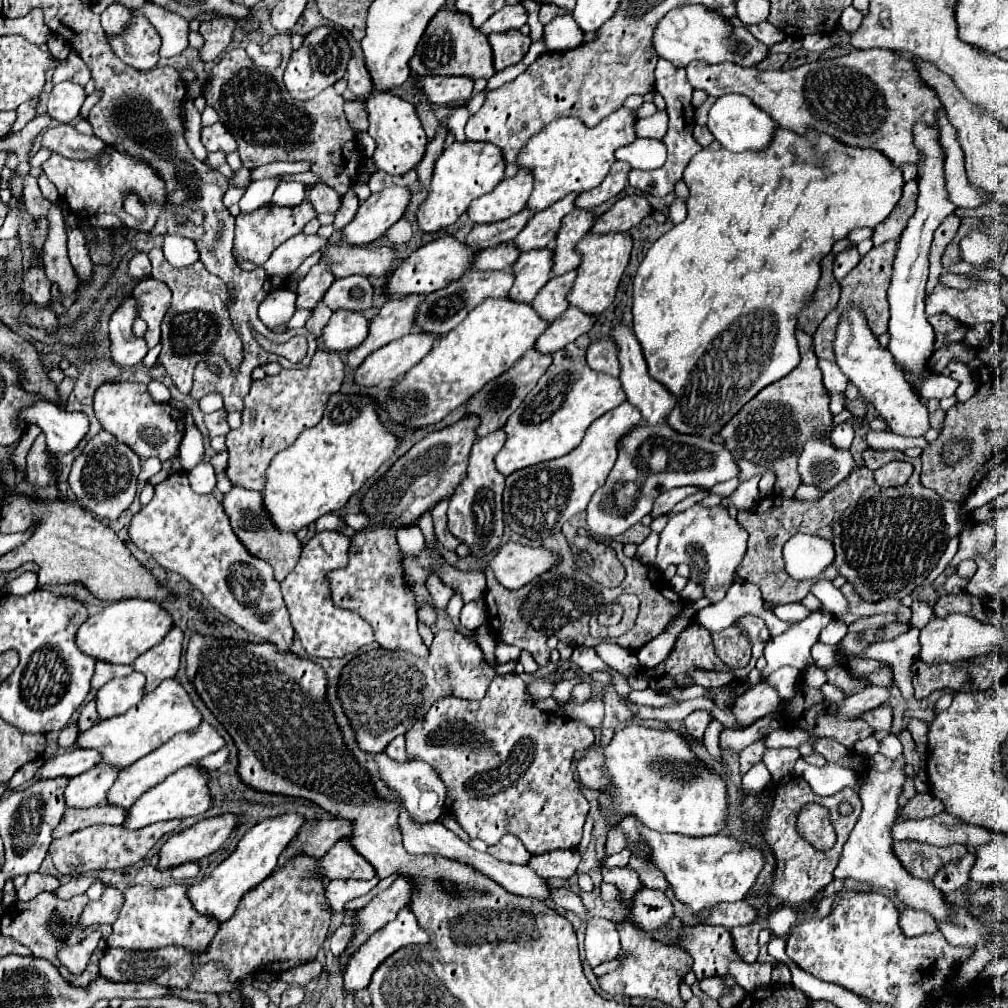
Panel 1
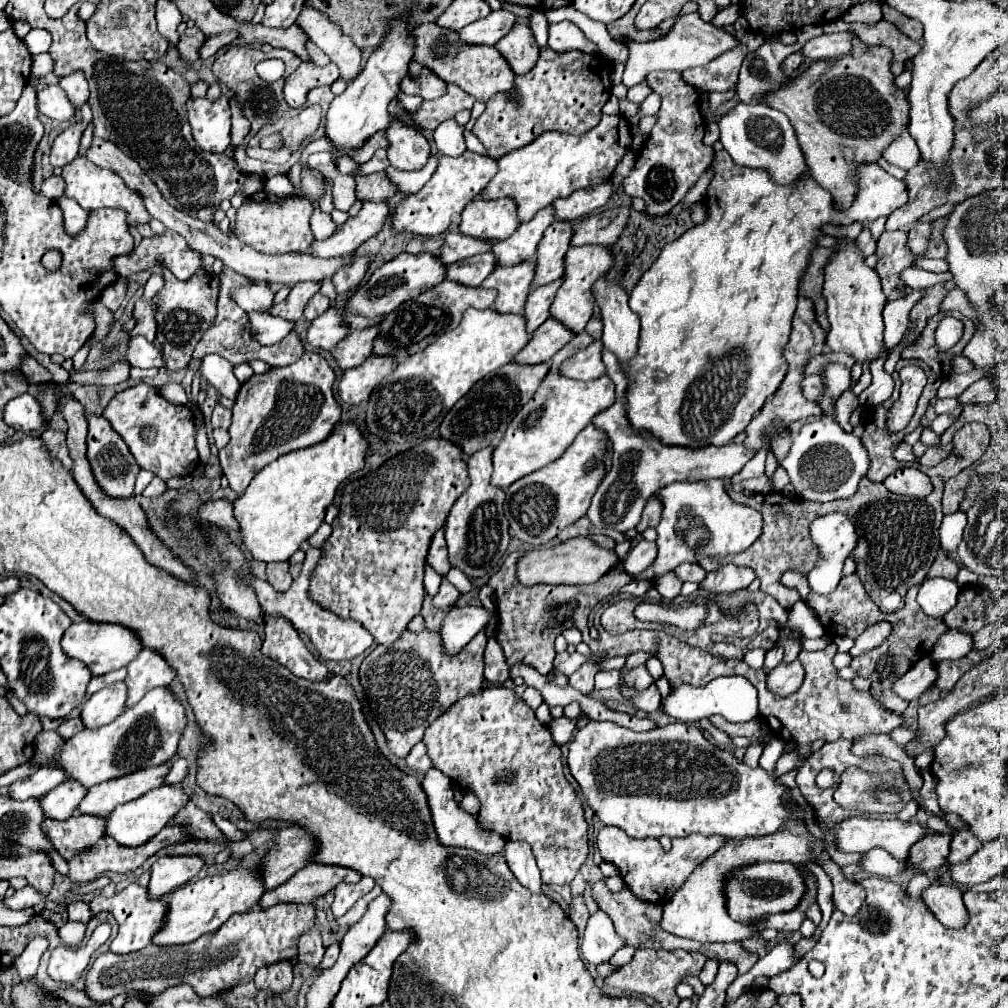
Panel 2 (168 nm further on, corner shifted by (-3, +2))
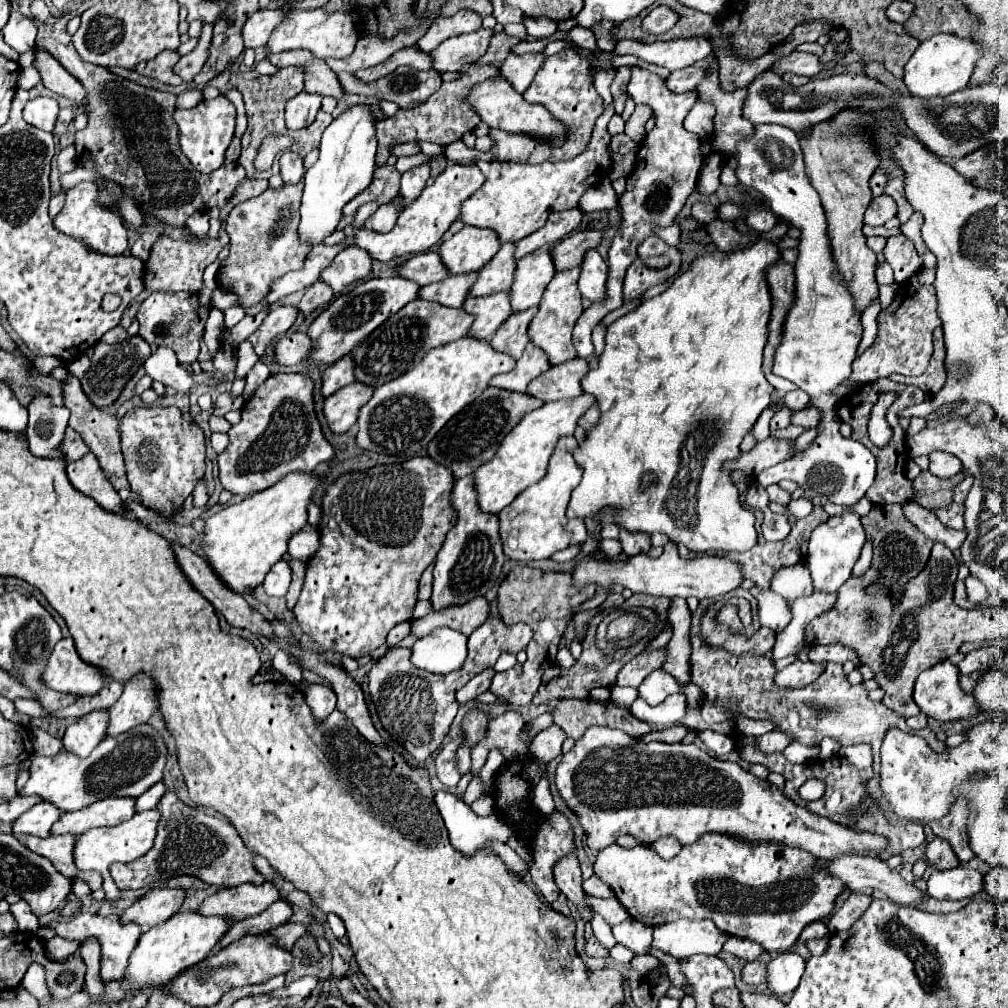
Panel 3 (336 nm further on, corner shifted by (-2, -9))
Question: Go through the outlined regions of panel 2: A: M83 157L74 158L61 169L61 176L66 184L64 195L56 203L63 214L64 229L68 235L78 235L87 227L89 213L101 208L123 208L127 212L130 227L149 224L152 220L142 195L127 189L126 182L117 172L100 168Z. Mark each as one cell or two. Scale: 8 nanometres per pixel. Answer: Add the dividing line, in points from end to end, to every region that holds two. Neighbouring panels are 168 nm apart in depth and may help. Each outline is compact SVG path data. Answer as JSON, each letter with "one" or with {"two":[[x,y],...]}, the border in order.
{"A":{"two":[[64,195],[72,198],[89,212]]}}

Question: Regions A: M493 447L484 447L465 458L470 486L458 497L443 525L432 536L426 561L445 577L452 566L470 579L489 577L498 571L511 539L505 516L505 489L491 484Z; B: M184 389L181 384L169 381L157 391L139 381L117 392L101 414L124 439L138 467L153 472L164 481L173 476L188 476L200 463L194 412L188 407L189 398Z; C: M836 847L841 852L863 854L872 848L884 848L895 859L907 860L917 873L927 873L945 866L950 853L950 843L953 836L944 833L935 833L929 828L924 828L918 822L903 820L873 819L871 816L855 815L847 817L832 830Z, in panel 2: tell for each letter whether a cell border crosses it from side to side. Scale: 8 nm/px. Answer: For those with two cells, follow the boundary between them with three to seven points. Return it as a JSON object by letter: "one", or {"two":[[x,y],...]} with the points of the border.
{"A":{"two":[[445,525],[444,539],[448,552],[448,561],[451,566]]},"B":{"two":[[159,391],[162,396],[172,403],[188,404]]},"C":{"two":[[935,834],[916,841],[909,848],[907,859]]}}

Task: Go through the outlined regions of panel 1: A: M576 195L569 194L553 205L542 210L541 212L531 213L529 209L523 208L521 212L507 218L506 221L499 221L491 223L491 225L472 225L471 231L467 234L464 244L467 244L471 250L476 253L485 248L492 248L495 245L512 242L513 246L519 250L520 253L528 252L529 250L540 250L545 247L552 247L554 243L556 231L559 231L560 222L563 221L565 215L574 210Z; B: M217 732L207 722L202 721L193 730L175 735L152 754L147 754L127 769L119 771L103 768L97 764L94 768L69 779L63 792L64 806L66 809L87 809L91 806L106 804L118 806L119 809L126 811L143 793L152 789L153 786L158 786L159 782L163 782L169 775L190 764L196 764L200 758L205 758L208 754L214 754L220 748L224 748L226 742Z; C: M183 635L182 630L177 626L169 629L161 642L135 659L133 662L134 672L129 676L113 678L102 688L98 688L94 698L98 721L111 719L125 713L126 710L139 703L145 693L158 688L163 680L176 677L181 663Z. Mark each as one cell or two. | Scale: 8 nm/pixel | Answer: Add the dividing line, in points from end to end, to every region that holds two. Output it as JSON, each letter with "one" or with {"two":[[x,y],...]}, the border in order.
{"A":{"two":[[534,213],[523,227],[512,241]]},"B":{"two":[[120,771],[106,792],[105,803]]},"C":{"two":[[134,672],[138,671],[143,675],[145,679],[143,689],[145,692]]}}

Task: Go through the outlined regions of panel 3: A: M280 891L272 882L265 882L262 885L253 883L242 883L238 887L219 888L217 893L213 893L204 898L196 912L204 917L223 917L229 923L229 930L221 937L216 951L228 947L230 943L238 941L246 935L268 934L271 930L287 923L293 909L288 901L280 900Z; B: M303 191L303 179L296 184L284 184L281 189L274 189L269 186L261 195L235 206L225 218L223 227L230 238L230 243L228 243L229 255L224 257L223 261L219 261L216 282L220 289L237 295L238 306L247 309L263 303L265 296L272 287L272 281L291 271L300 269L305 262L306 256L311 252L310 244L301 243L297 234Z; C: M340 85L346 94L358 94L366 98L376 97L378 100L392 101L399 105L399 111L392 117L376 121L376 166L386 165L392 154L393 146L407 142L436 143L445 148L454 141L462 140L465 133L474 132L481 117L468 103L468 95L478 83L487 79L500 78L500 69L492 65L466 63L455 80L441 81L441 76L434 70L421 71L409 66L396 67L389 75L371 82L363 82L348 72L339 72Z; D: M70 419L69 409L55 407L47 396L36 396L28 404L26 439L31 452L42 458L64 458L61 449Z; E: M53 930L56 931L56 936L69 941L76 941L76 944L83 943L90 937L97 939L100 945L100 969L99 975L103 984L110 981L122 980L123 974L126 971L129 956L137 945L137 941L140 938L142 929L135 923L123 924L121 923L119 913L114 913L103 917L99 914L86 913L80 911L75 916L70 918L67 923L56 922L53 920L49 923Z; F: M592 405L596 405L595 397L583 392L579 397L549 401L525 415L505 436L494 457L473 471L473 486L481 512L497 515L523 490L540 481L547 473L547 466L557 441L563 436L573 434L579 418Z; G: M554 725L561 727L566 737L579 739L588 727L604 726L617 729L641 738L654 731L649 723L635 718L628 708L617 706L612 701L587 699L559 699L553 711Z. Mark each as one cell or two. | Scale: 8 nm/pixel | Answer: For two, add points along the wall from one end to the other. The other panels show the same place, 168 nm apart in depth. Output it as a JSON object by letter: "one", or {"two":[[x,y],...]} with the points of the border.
{"A":{"two":[[279,900],[275,900],[257,914],[230,924]]},"B":"one","C":{"two":[[442,82],[422,102],[412,108],[400,110]]},"D":"one","E":"one","F":"one","G":"one"}

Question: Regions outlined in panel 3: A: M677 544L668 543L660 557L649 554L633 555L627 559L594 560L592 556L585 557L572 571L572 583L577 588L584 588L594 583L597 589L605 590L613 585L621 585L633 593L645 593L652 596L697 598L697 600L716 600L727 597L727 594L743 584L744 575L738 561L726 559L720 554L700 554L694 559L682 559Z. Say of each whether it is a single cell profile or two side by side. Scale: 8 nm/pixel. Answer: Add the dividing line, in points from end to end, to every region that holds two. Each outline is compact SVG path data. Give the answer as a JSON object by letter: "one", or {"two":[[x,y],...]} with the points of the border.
{"A":"one"}

